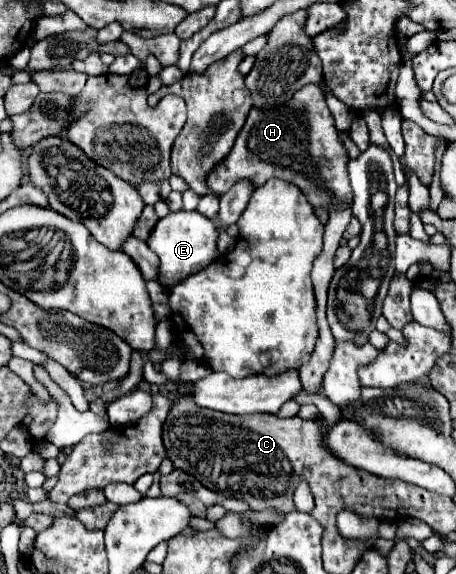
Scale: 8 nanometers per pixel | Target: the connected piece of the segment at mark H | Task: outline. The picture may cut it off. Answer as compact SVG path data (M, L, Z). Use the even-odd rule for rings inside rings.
M306 84L288 104L276 110L250 110L232 152L206 176L206 186L210 194L222 196L238 180L250 180L258 188L256 180L282 178L296 184L312 206L346 208L352 204L346 164L348 154L338 138L322 90L318 84Z

